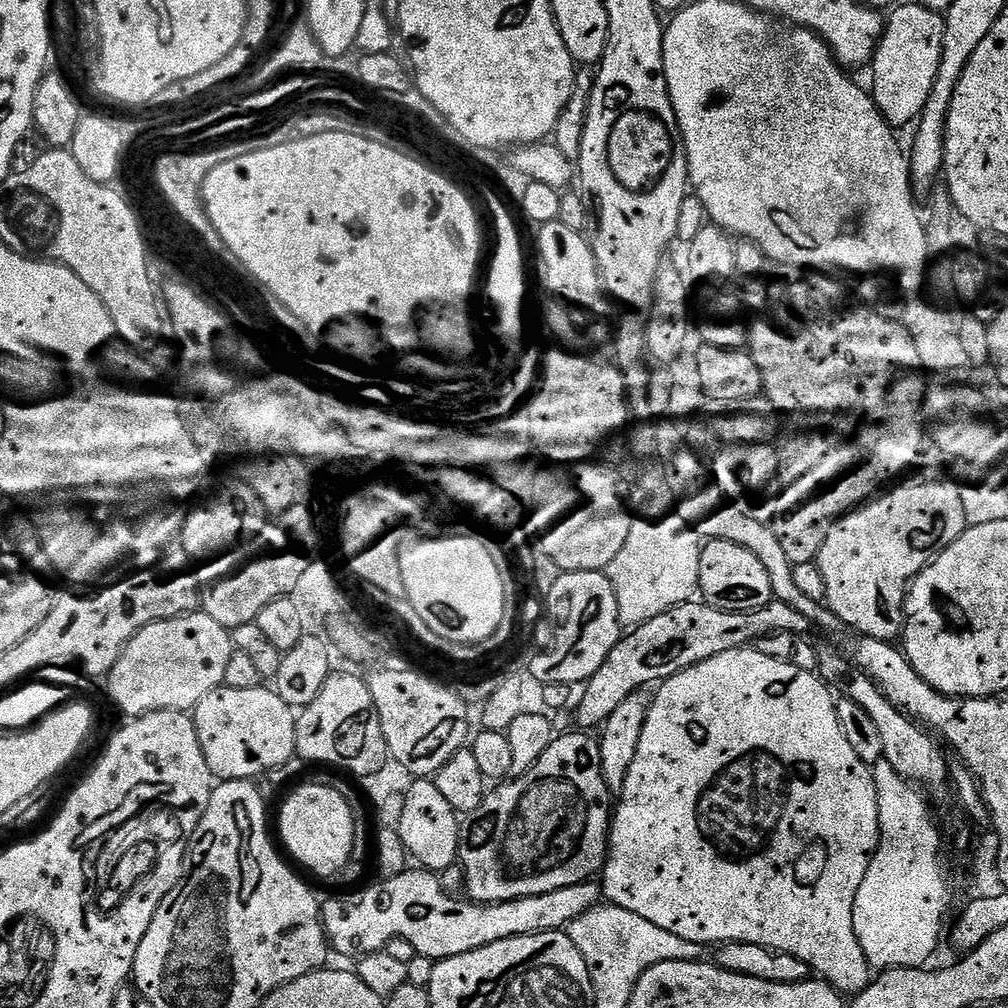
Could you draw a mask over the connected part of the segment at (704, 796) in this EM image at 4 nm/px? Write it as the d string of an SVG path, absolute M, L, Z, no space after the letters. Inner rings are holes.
M754 646L739 648L738 650L726 650L726 654L706 658L706 662L698 662L694 666L674 674L655 689L652 704L648 707L648 717L642 726L642 738L638 738L638 754L634 754L634 766L630 766L630 774L626 774L624 789L618 793L618 803L615 805L614 815L610 821L608 857L604 860L604 871L602 873L602 896L607 903L616 904L622 910L630 910L634 914L638 914L638 918L646 918L646 922L654 922L654 926L662 926L662 930L670 930L670 934L678 934L678 938L682 938L686 942L705 946L711 946L711 944L725 946L732 942L754 943L776 953L793 955L794 958L801 959L806 966L811 968L811 971L819 979L827 980L837 992L855 994L867 990L874 979L873 969L870 967L866 954L854 934L854 898L858 894L858 886L862 886L862 878L866 878L866 870L870 866L872 856L879 844L878 790L872 777L872 768L866 762L862 762L862 758L858 758L858 754L854 754L854 746L850 746L850 742L846 742L846 734L842 734L842 726L838 722L838 714L836 713L833 689L825 684L816 672L807 672L778 658L766 658L766 654L762 654Z

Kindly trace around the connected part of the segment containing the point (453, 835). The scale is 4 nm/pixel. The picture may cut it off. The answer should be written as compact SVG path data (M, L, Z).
M416 778L411 783L404 792L405 806L398 827L400 837L409 857L419 867L429 872L444 874L452 863L457 863L460 855L461 817L454 810L454 806L446 802L445 796L438 791L438 786L431 779Z

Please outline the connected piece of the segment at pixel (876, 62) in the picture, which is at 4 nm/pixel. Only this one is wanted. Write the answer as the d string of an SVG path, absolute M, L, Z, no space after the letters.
M919 2L894 8L887 13L884 35L872 55L870 91L885 122L891 124L893 129L901 130L907 124L908 127L915 125L920 119L926 98L930 98L930 90L934 90L938 62L942 62L944 17Z

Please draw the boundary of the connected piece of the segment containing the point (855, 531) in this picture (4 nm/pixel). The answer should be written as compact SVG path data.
M911 476L900 482L905 484L897 483L892 486L897 488L889 487L859 508L852 509L847 516L841 516L830 534L826 534L826 542L822 542L822 550L814 561L826 586L824 600L829 610L842 618L845 629L852 631L853 628L853 633L889 642L901 639L904 630L904 603L917 574L969 527L966 514L962 514L959 483L939 480L936 476Z

